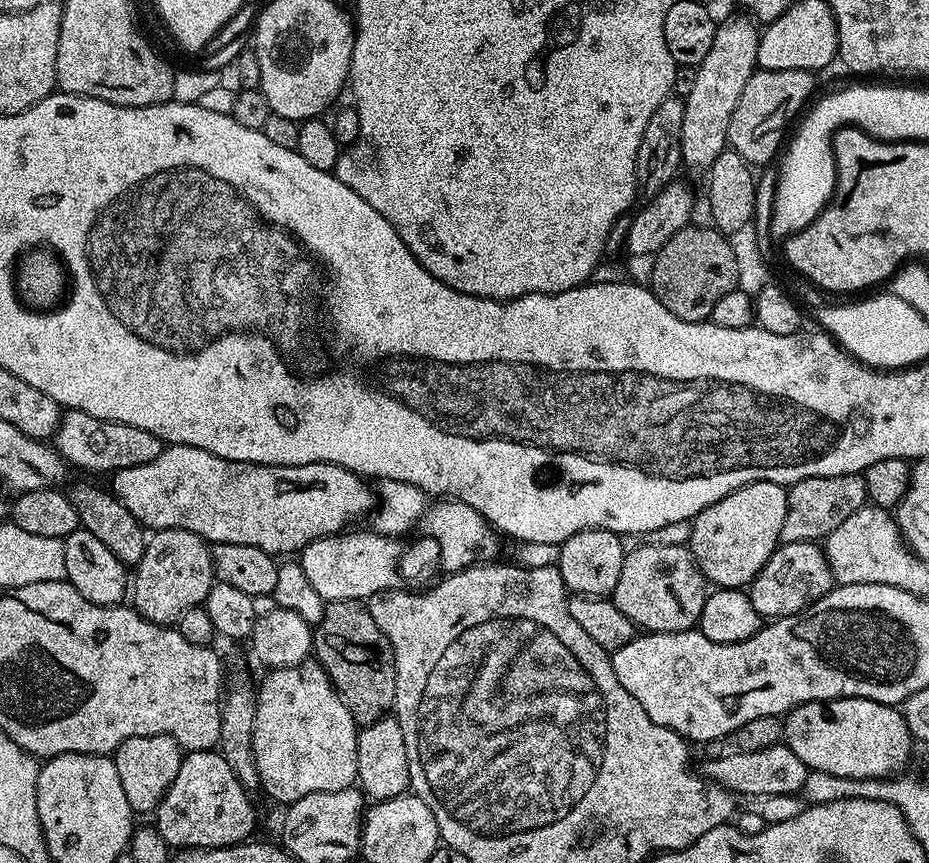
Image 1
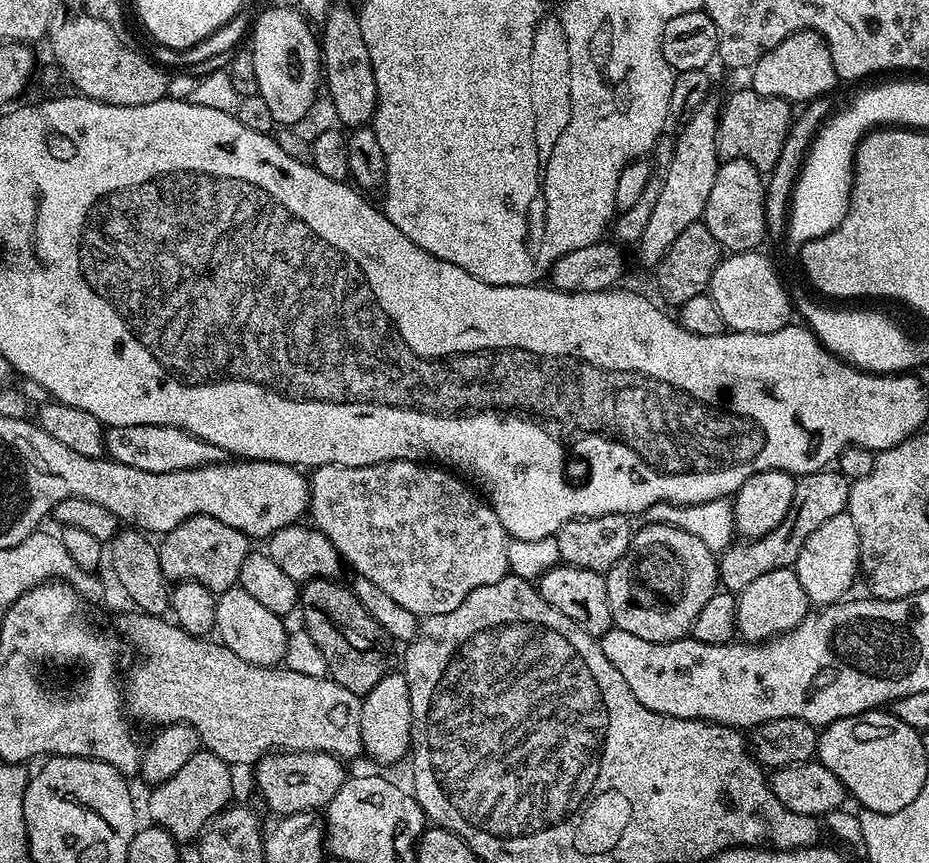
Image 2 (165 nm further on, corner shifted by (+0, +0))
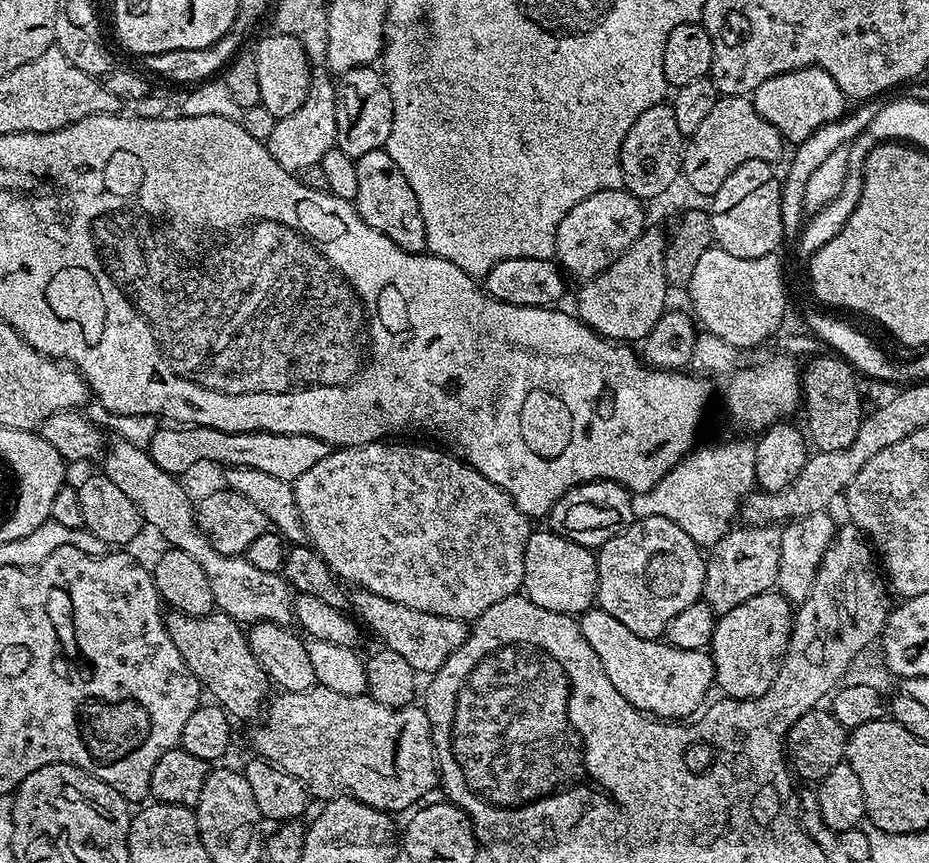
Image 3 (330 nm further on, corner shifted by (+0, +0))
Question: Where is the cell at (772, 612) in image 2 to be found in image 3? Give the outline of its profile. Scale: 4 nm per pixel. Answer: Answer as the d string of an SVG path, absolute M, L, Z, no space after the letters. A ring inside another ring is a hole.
M779 590L754 594L754 598L746 598L746 602L742 602L742 606L734 606L734 610L723 613L717 619L710 645L710 655L712 665L716 668L715 687L721 688L724 691L721 693L727 699L753 700L766 694L766 690L770 690L770 686L774 686L774 678L778 678L778 670L782 666L788 649L788 640L792 637L793 619L793 605Z

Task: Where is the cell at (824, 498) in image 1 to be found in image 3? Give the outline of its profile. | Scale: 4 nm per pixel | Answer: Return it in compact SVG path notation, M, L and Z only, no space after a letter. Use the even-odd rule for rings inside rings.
M776 526L733 527L717 544L713 544L706 556L706 578L703 600L717 614L742 606L746 598L754 594L771 592L780 579L780 534Z

